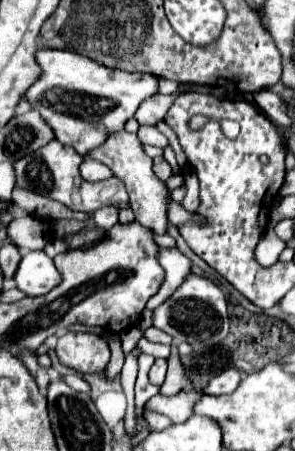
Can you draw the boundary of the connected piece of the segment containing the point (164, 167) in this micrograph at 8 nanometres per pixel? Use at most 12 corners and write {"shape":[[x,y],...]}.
{"shape":[[162,156],[154,158],[154,172],[168,180],[172,168]]}

